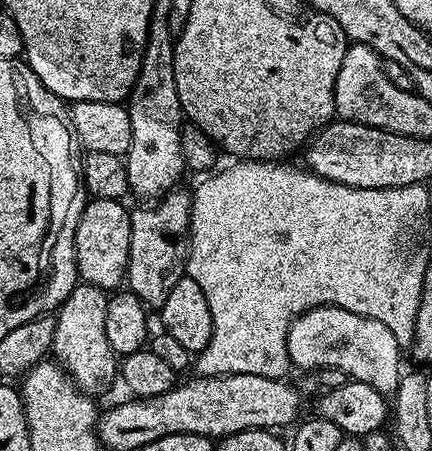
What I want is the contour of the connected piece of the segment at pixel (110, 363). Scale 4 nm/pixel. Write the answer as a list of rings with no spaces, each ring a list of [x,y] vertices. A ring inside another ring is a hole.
[[[80,281],[55,312],[56,328],[51,354],[55,362],[68,372],[72,382],[93,397],[100,397],[103,391],[110,390],[112,382],[115,384],[118,379],[118,357],[114,349],[110,349],[110,340],[106,337],[108,296],[105,288]]]

